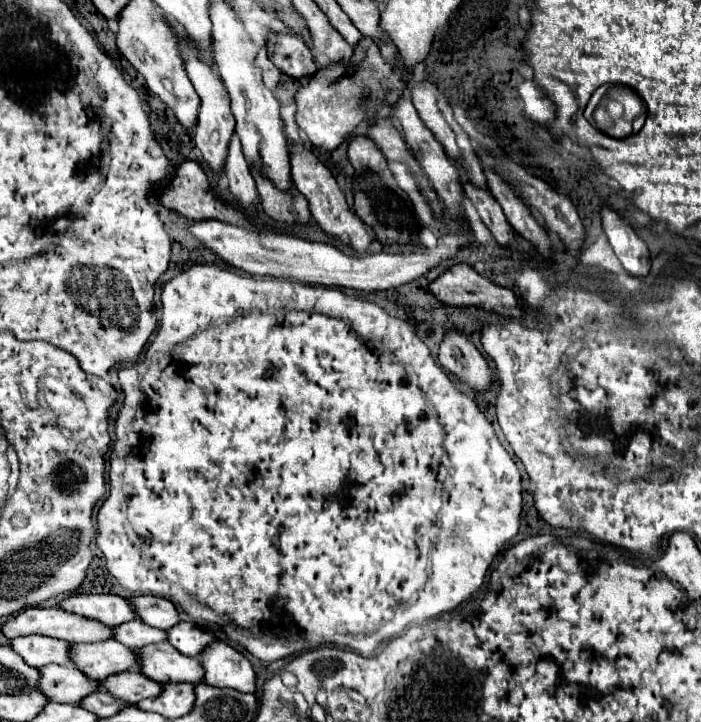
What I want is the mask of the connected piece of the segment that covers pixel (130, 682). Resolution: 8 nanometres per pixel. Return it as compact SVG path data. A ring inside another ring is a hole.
M124 670L112 674L100 682L100 688L132 706L144 698L154 698L156 694L160 694L160 684L144 678L144 674L140 674L138 670Z

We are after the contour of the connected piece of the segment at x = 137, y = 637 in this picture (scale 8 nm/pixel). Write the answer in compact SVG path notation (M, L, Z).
M130 620L116 626L112 638L128 648L138 648L152 642L164 642L164 630L152 630L150 626L144 626L142 622Z

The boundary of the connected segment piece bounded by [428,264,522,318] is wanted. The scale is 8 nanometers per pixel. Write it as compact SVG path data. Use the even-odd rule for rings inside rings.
M454 264L444 274L440 274L434 282L430 282L428 290L440 302L444 302L448 306L480 306L480 308L484 308L488 312L496 312L496 314L508 316L508 318L520 318L522 316L522 310L520 310L520 304L516 300L516 294L510 288L502 288L502 286L492 284L490 280L486 280L484 276L480 276L468 264Z

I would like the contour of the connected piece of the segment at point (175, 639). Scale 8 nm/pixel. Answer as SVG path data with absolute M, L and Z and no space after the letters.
M178 622L170 630L166 630L166 640L184 656L198 656L200 646L206 646L208 642L214 642L214 636L192 624L192 622Z

